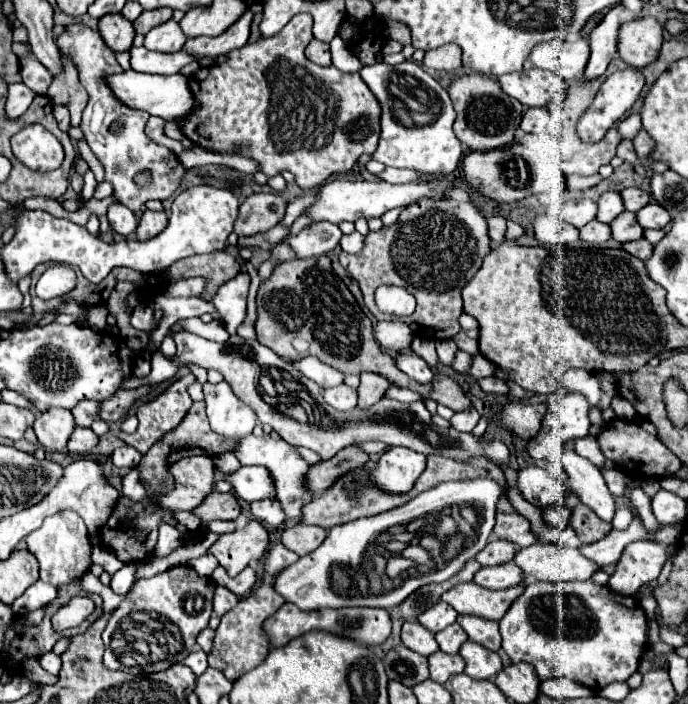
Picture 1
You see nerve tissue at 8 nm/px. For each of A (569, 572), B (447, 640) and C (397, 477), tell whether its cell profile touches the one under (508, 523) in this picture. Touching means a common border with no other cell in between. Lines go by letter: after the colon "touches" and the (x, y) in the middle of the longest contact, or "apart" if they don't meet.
A: touches (527, 546)
B: apart
C: apart

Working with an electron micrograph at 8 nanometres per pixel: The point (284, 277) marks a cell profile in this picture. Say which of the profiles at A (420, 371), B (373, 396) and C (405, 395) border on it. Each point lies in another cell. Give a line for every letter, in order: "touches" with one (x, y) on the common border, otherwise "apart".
A: touches (411, 377)
B: touches (377, 373)
C: touches (409, 389)

